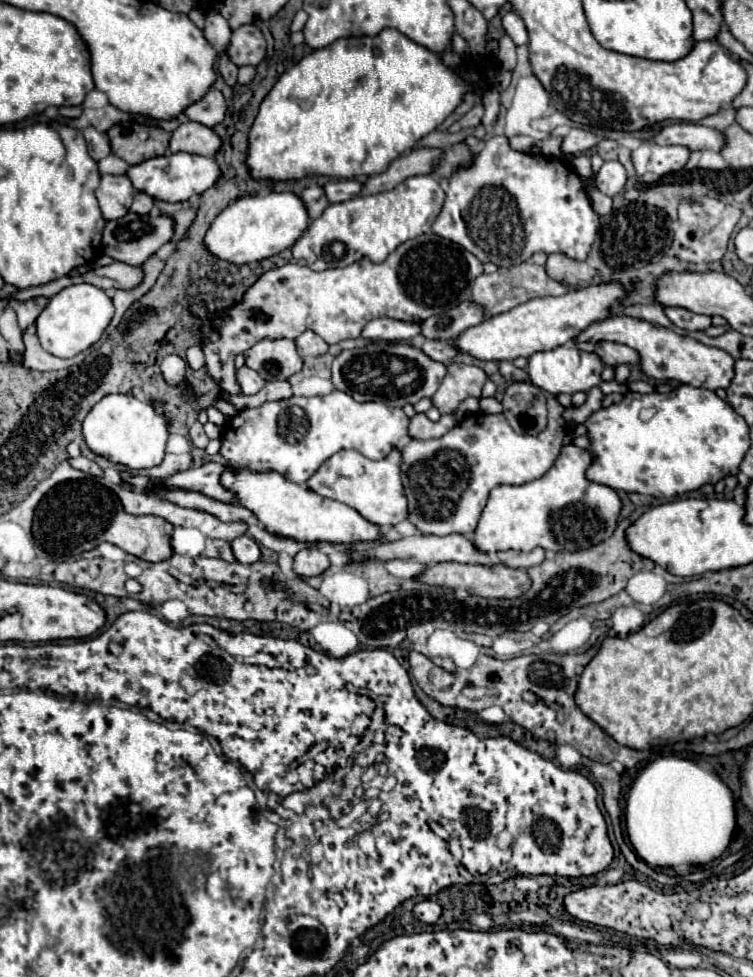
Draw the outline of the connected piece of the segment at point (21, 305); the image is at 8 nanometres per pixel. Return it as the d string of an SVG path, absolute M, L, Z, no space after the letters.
M35 297L35 299L29 299L29 301L15 303L19 327L21 329L27 329L29 325L33 325L35 319L39 317L39 313L45 309L45 305L47 305L47 299L45 297Z

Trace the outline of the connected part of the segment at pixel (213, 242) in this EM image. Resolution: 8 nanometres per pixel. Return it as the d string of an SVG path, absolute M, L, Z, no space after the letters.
M285 191L267 193L263 197L243 197L217 215L205 235L205 245L213 255L229 263L243 265L267 259L287 247L293 247L295 241L307 231L307 227L307 207L303 207L303 199L299 199L295 193Z

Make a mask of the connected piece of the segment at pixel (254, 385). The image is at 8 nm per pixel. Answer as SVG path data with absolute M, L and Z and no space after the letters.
M247 365L237 369L237 381L239 381L241 389L243 389L243 395L255 395L265 385L265 381L255 371L251 371Z

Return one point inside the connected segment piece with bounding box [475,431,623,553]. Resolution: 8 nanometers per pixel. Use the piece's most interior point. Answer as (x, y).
(563, 511)

